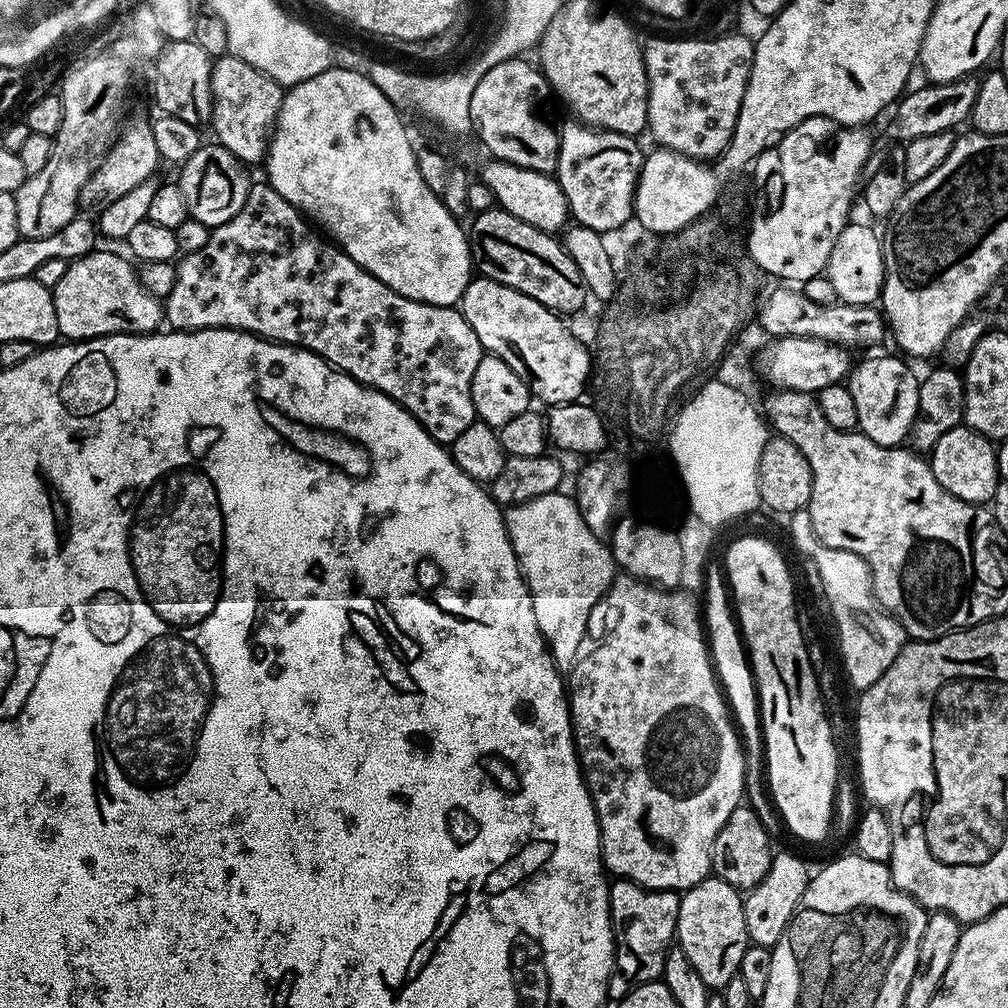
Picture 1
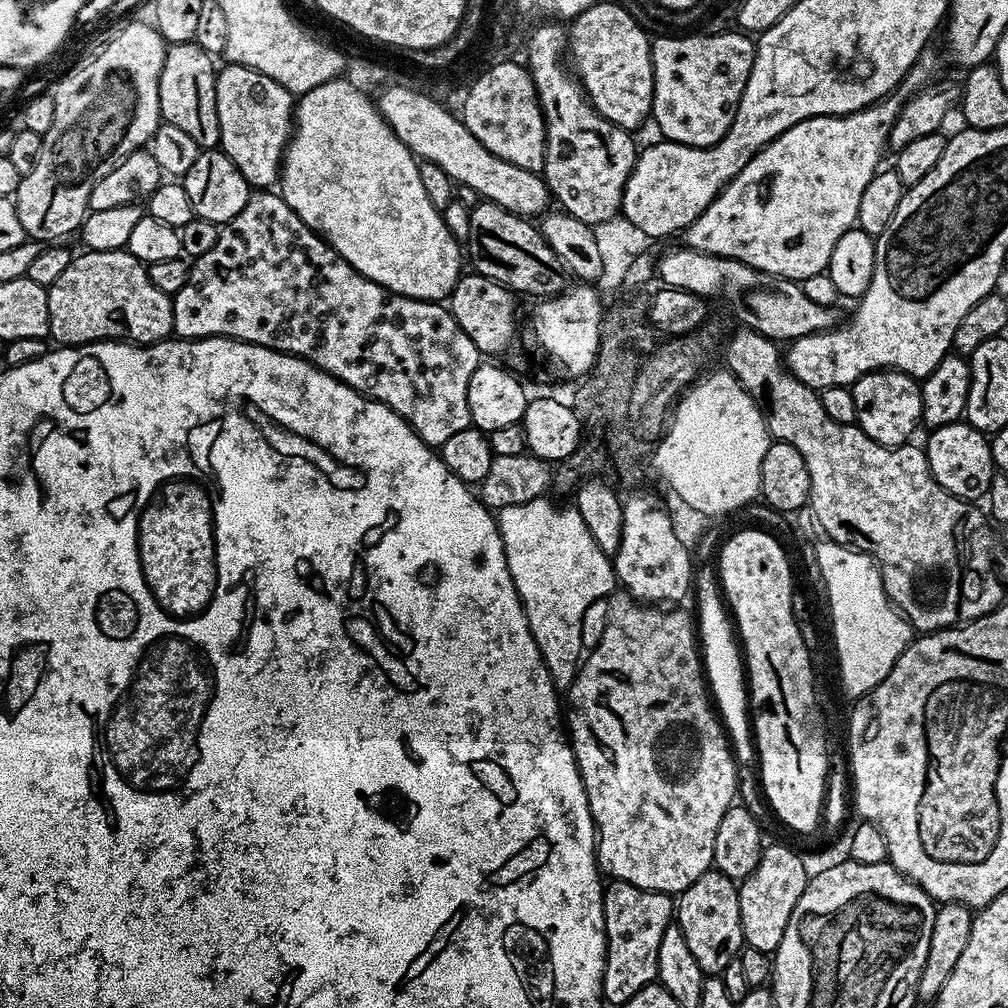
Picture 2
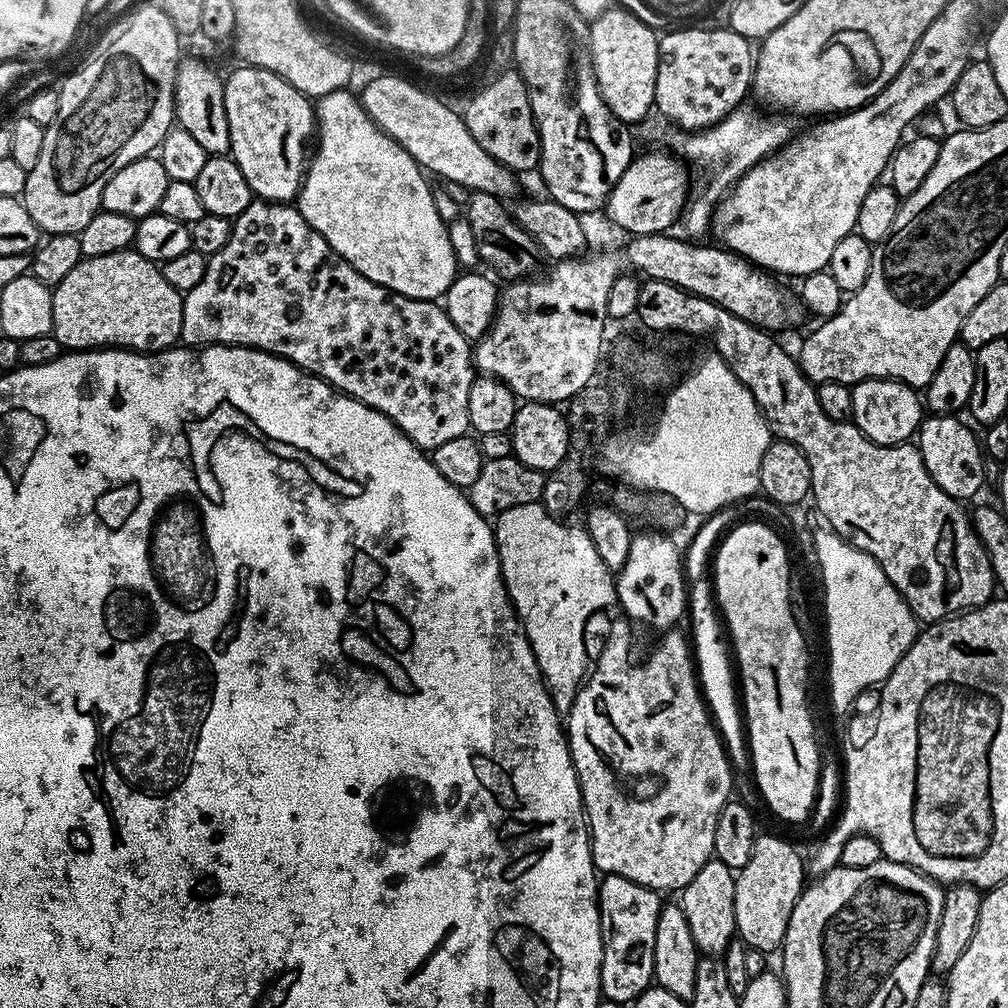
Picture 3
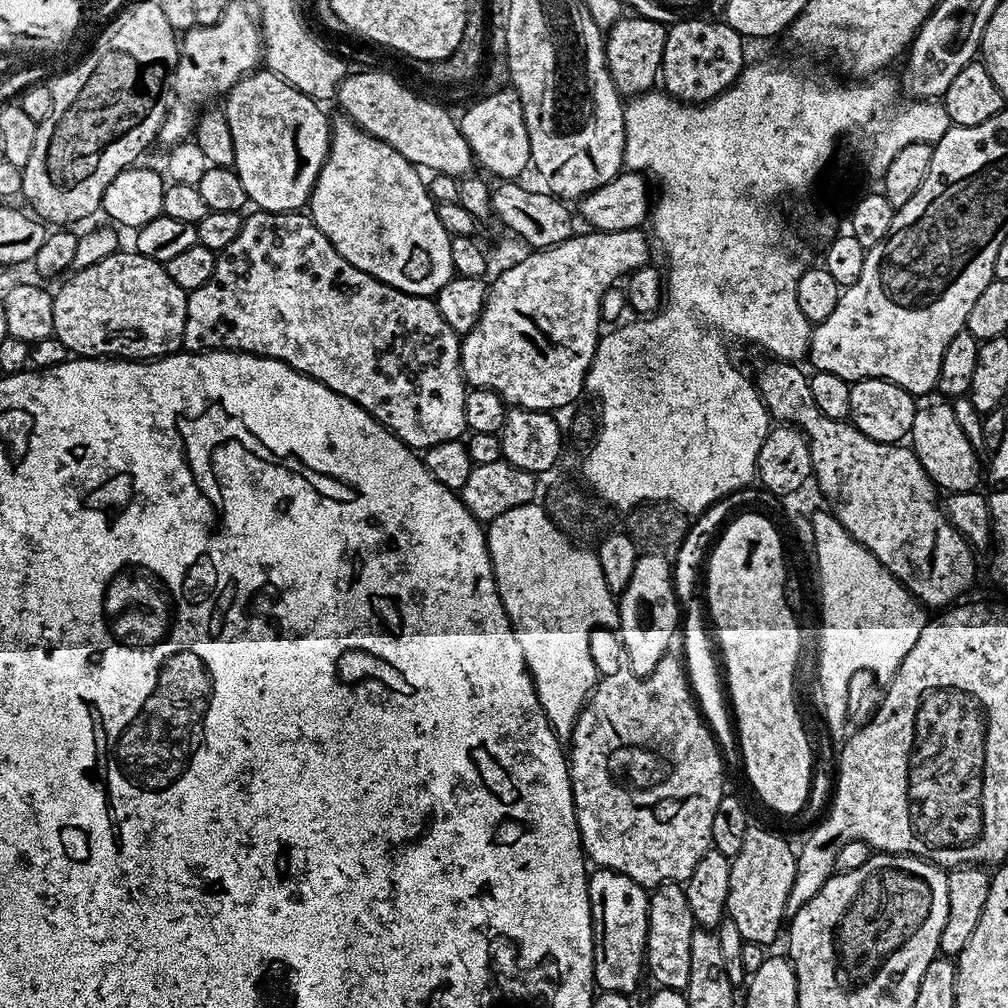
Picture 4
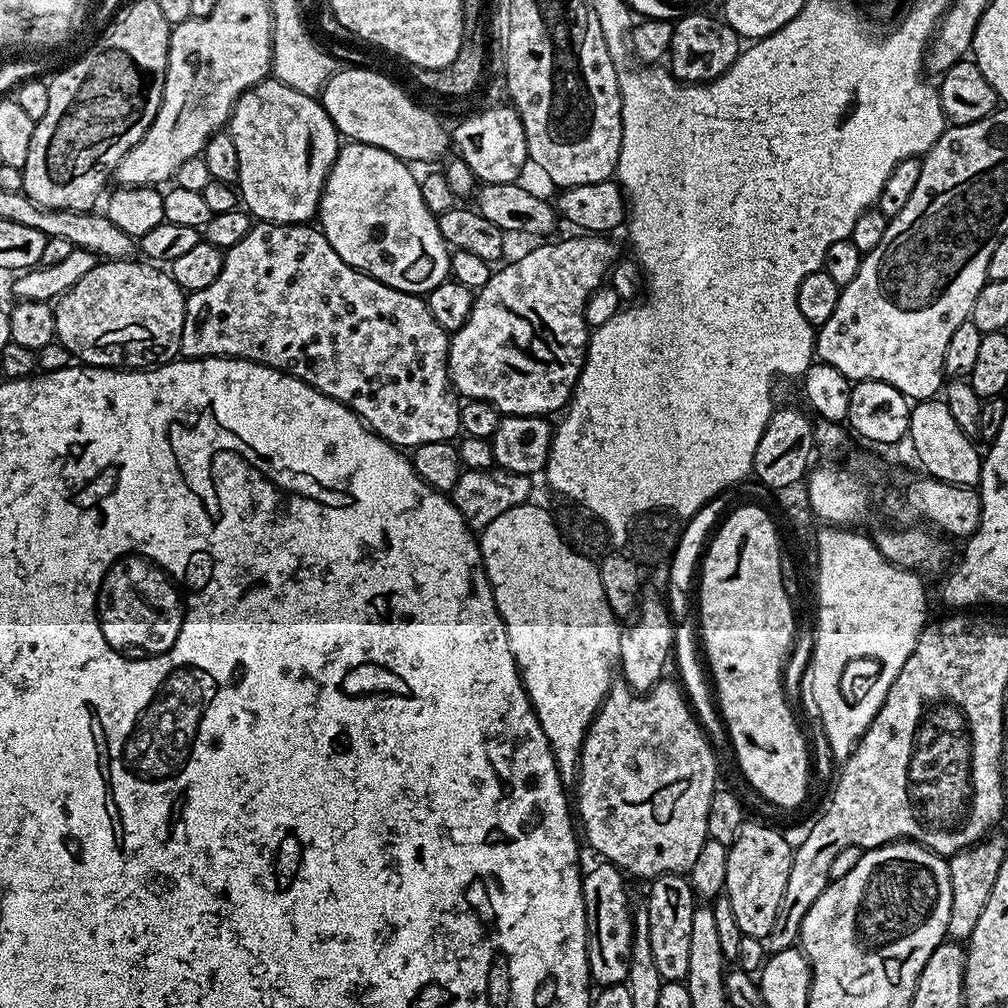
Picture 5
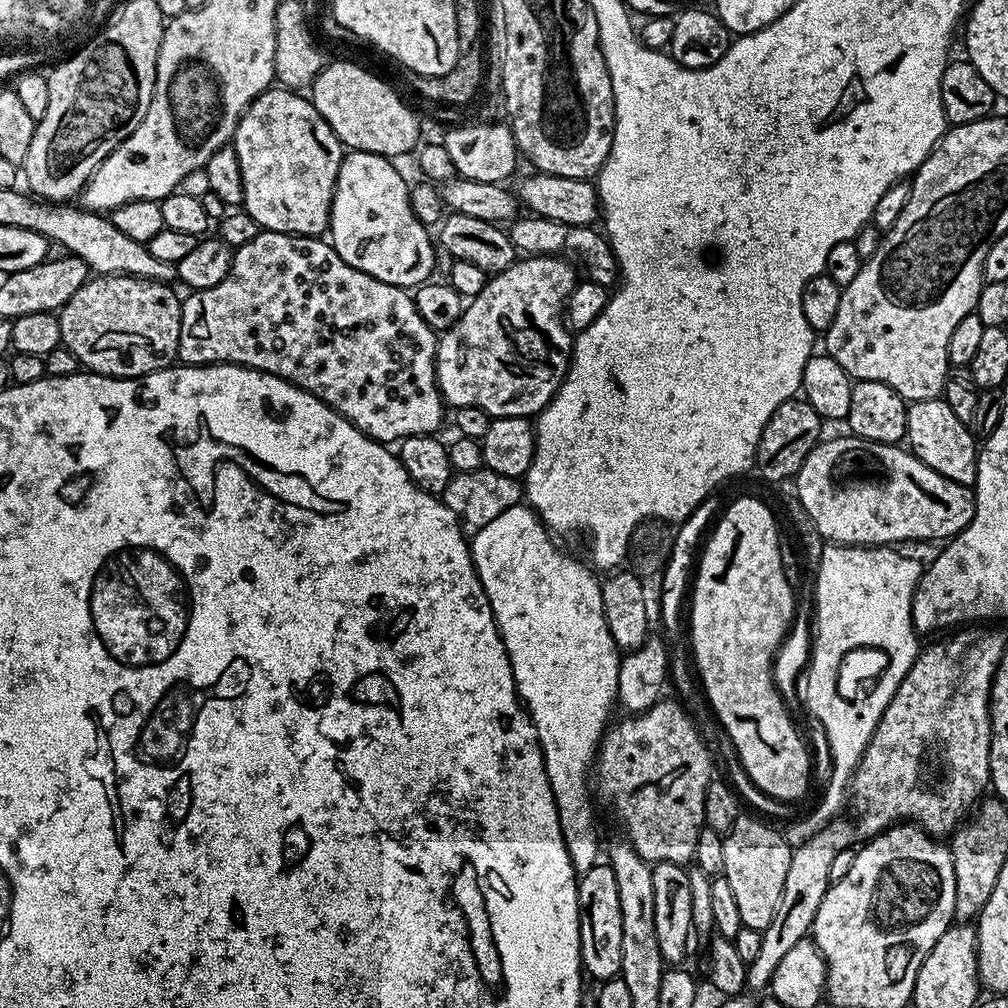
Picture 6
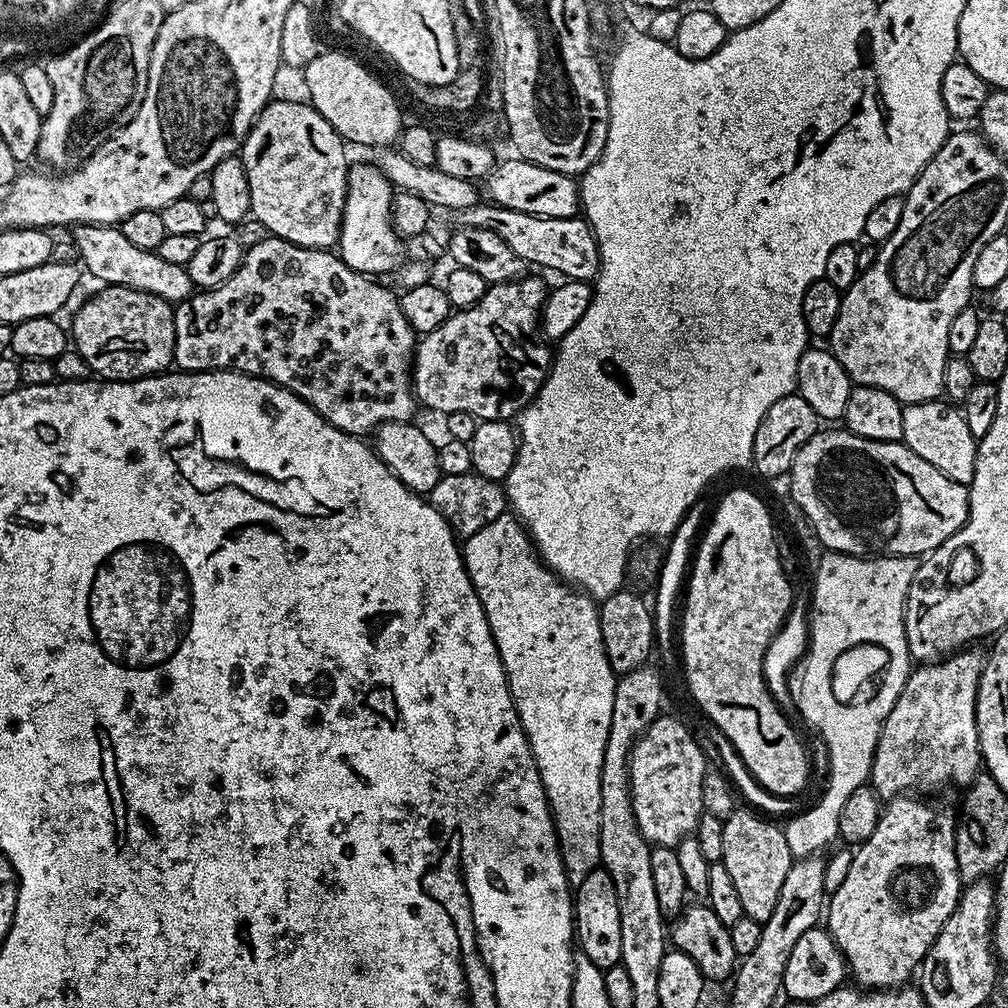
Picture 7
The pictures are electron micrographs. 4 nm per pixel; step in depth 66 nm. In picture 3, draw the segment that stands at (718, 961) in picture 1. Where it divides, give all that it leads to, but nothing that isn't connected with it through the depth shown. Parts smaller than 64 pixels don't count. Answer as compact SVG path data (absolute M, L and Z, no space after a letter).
M715 858L706 862L694 878L679 893L680 909L686 914L686 922L690 922L690 934L694 934L697 949L705 957L720 958L734 942L736 936L736 919L734 918L734 886L736 877L733 869L727 868L722 861Z

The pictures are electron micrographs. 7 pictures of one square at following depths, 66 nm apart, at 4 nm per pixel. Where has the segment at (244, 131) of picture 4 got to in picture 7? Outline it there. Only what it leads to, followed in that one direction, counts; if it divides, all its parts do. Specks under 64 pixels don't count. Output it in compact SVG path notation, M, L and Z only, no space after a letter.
M269 100L267 106L257 114L248 137L244 139L244 147L238 153L250 182L251 215L254 219L262 222L269 234L286 242L307 248L335 249L340 239L350 167L350 159L344 153L344 148L345 141L340 139L334 126L330 126L330 122L326 122L326 118L322 118L311 103Z

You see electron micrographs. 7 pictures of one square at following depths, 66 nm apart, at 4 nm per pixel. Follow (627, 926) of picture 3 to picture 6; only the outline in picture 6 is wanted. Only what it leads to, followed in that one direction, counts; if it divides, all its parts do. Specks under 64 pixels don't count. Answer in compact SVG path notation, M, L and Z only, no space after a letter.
M598 862L579 877L576 885L580 903L580 963L596 982L615 980L622 966L622 909L617 879L607 862Z

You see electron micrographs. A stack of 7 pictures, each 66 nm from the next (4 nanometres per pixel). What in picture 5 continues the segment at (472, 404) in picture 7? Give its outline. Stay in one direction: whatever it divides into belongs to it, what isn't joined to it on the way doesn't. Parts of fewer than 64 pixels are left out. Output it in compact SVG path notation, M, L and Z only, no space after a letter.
M572 234L569 240L560 240L557 244L546 244L550 242L540 242L537 248L529 250L525 256L517 258L513 264L508 264L505 268L497 267L493 271L492 277L475 293L470 314L464 320L464 324L454 333L451 333L448 342L448 376L452 379L452 387L461 397L469 400L484 400L487 404L492 404L497 412L505 416L541 416L547 417L548 412L559 413L572 399L572 392L576 388L576 379L580 376L580 371L584 365L584 354L588 351L588 338L590 335L590 325L584 316L584 308L588 305L588 300L596 288L605 283L606 273L610 265L617 259L618 253L614 245L600 234Z

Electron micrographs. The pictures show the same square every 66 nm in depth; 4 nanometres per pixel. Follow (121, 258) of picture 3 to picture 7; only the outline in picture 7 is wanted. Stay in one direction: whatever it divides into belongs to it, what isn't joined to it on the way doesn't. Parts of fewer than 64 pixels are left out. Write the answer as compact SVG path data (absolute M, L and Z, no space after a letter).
M104 286L97 296L92 296L76 312L70 324L70 340L76 344L76 352L88 363L89 373L99 379L109 380L141 380L143 376L163 374L173 367L172 351L176 341L174 318L176 313L169 301L158 298L154 294L139 292L133 288Z

